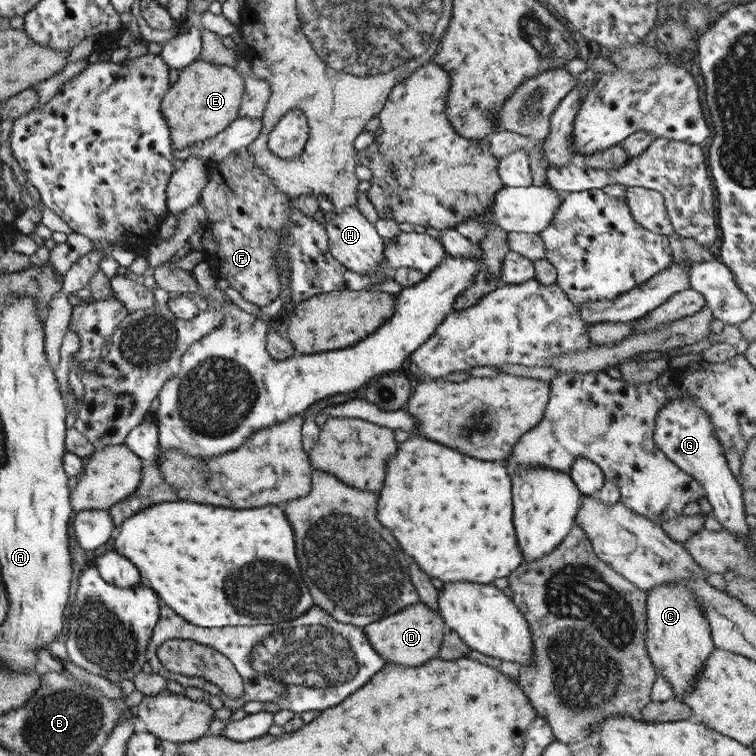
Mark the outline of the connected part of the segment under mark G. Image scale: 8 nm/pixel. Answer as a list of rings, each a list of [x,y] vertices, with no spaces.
[[[677,396],[657,412],[652,437],[659,451],[667,459],[699,482],[704,492],[703,496],[711,506],[710,514],[721,524],[722,530],[737,538],[747,538],[749,526],[745,521],[742,490],[738,480],[735,480],[727,467],[723,450],[713,434],[713,424],[707,420],[705,412],[699,406],[695,406],[693,400]]]

